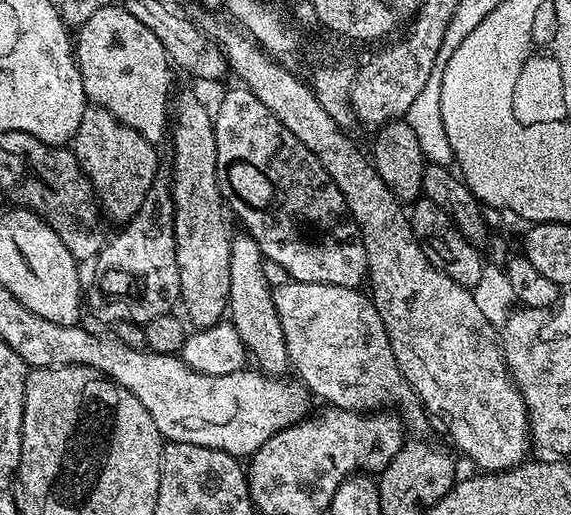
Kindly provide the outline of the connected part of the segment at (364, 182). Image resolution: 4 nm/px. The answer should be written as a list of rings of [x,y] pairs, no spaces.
[[[213,17],[201,23],[204,33],[217,42],[223,51],[232,74],[235,73],[240,78],[238,80],[249,91],[255,93],[255,97],[259,97],[259,101],[263,101],[263,105],[267,105],[271,113],[275,113],[277,120],[287,129],[291,129],[291,133],[295,133],[295,137],[299,137],[299,141],[303,141],[303,145],[307,145],[311,153],[315,153],[319,165],[323,165],[331,181],[339,185],[339,193],[343,193],[343,201],[357,227],[357,232],[361,235],[363,249],[367,255],[368,294],[382,317],[383,325],[386,326],[395,361],[417,396],[420,406],[445,426],[445,431],[453,438],[454,445],[477,466],[474,468],[485,473],[496,473],[520,467],[526,462],[528,455],[525,454],[528,453],[529,447],[531,448],[529,414],[523,397],[517,391],[516,383],[509,376],[509,370],[505,368],[505,356],[501,354],[498,332],[475,305],[472,290],[455,285],[451,277],[436,271],[431,261],[423,257],[423,249],[413,236],[410,216],[401,212],[403,203],[384,184],[370,158],[367,155],[365,157],[353,145],[345,136],[346,132],[327,113],[327,109],[319,105],[312,86],[308,82],[303,83],[289,70],[277,64],[280,62],[266,53],[252,38],[244,37],[238,28],[229,25]]]

